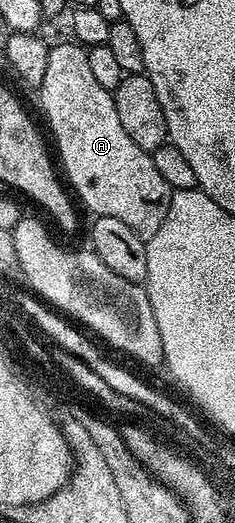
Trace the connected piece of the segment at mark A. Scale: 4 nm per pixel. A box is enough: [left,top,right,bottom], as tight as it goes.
[37,40,172,240]

